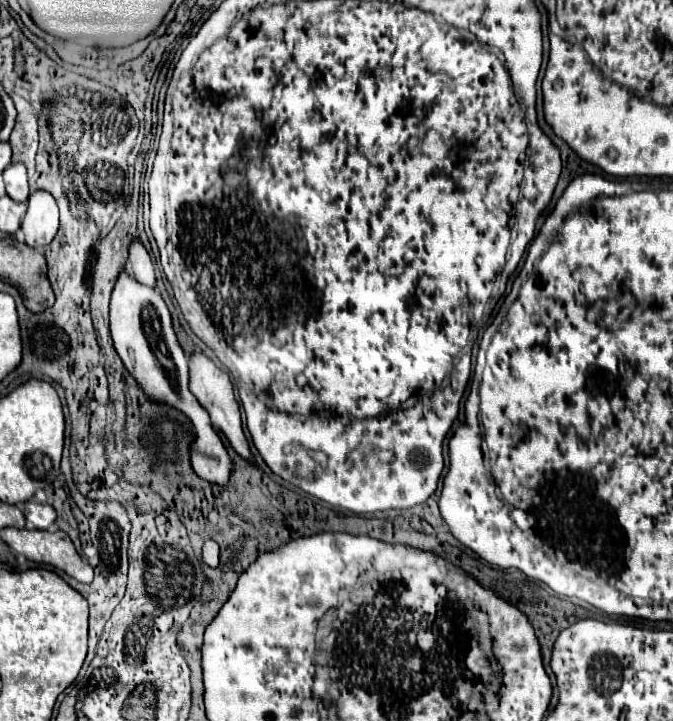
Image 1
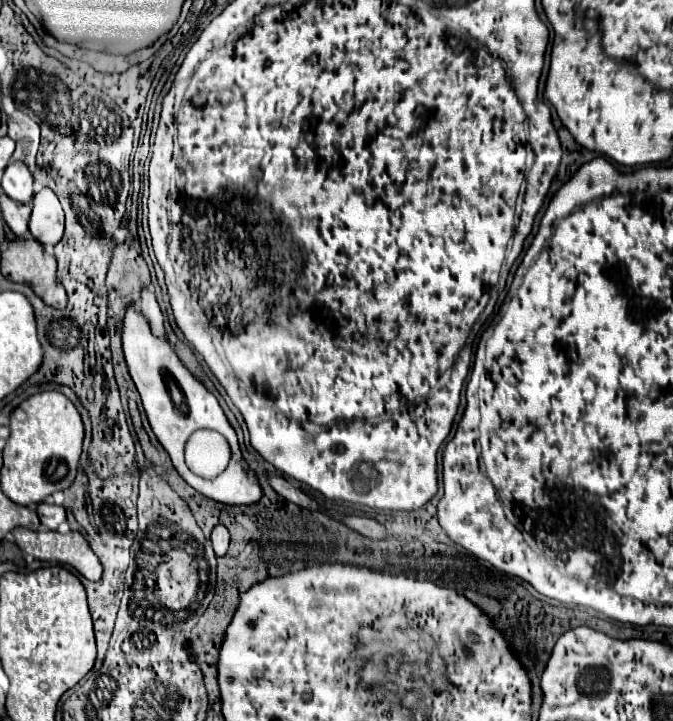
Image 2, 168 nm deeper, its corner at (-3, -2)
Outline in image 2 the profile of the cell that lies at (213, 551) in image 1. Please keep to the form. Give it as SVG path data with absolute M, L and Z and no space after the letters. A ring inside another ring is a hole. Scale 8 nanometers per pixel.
M217 525L211 533L211 543L213 543L213 551L217 557L223 557L227 553L227 545L229 545L229 533L223 525Z

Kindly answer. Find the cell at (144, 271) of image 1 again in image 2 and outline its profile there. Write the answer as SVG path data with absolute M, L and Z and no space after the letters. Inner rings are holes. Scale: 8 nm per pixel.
M145 287L143 293L141 293L141 303L139 303L141 311L147 315L147 319L151 321L151 327L155 331L155 335L163 335L163 313L161 313L161 307L157 303L157 297L155 297L155 291L153 287Z

